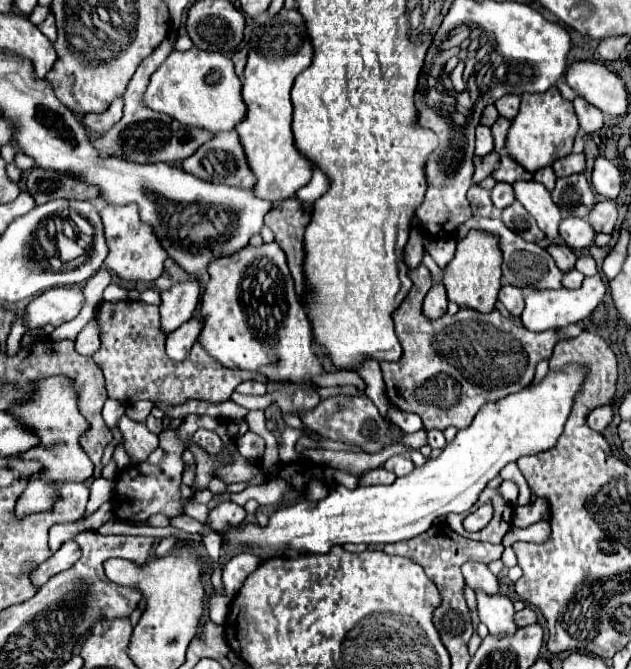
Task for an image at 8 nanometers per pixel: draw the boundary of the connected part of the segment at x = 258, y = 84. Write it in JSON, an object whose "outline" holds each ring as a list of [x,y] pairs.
{"outline":[[[282,10],[274,18],[266,20],[262,28],[258,28],[258,38],[248,52],[248,64],[244,70],[244,102],[248,106],[246,120],[236,126],[240,134],[246,158],[250,162],[252,172],[258,182],[254,186],[256,196],[282,202],[292,198],[302,186],[306,186],[312,178],[314,164],[300,154],[294,146],[292,138],[292,102],[290,90],[294,78],[306,70],[312,62],[312,42],[306,30],[306,22],[302,14],[292,10]]]}

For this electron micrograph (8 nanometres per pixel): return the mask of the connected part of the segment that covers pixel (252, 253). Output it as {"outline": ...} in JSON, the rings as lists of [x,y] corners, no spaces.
{"outline":[[[276,242],[262,244],[258,248],[246,246],[244,250],[238,250],[238,254],[216,258],[214,262],[210,262],[208,274],[210,274],[210,280],[202,294],[202,308],[200,308],[204,330],[198,340],[210,356],[214,356],[218,362],[222,362],[228,368],[258,370],[268,380],[274,380],[274,382],[314,380],[318,386],[328,388],[328,390],[346,386],[346,384],[356,386],[356,378],[348,378],[348,372],[326,374],[322,370],[322,364],[314,356],[312,346],[310,346],[312,344],[310,318],[298,294],[294,292],[294,278],[288,268],[286,254]]]}

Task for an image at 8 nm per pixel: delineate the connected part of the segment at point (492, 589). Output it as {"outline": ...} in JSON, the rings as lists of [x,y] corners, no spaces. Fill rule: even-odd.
{"outline":[[[466,562],[462,566],[462,574],[464,574],[464,580],[470,588],[474,588],[474,590],[482,588],[488,594],[498,592],[498,578],[482,562]]]}

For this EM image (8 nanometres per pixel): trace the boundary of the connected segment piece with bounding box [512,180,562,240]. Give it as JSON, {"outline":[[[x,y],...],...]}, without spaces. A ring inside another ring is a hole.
{"outline":[[[522,180],[522,182],[514,182],[514,192],[516,192],[516,200],[536,218],[540,230],[546,234],[548,240],[558,240],[558,224],[560,224],[560,210],[558,206],[552,202],[550,192],[534,182],[534,180]]]}

